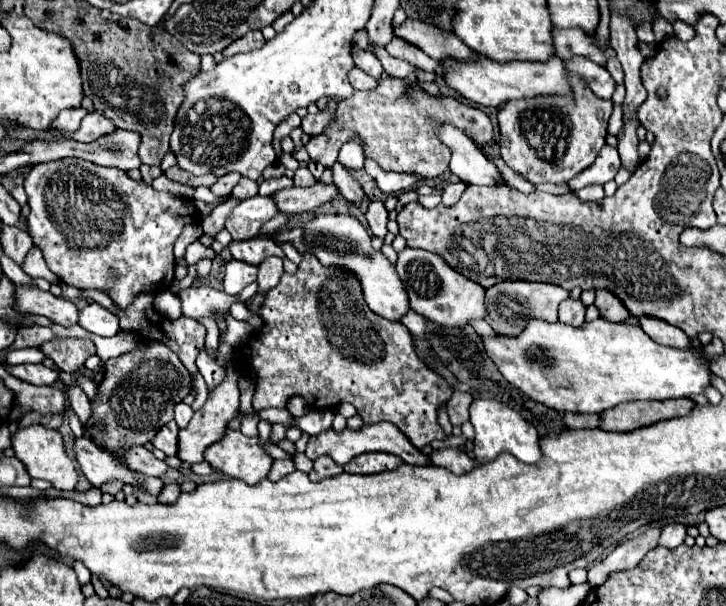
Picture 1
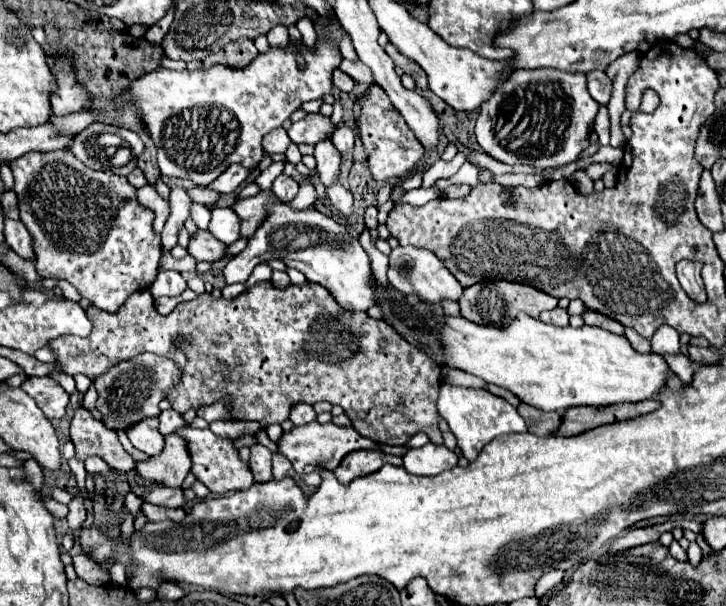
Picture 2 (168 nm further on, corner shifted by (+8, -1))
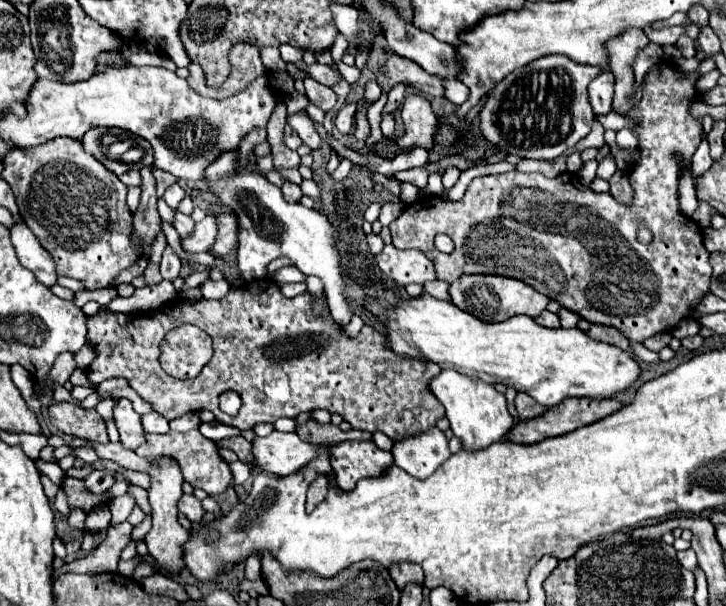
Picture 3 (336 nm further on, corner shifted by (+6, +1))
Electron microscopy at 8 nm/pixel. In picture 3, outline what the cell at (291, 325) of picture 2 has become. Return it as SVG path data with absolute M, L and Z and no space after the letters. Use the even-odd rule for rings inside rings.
M268 279L230 289L228 295L218 301L200 299L196 303L188 303L184 299L176 299L156 311L142 313L132 319L130 313L114 313L106 307L100 307L96 315L88 317L88 343L94 347L96 357L86 375L94 385L110 377L128 379L132 389L168 419L176 419L188 411L208 409L220 423L234 425L238 429L254 429L258 423L274 423L280 417L296 417L302 411L326 409L330 413L340 413L354 429L370 433L380 431L392 441L426 433L428 429L436 427L436 421L444 417L444 405L430 391L430 381L440 373L436 363L394 353L386 345L386 337L370 325L364 325L356 337L348 337L344 325L336 323L328 311L324 317L318 317L314 315L312 307L314 297L308 291L288 299L280 293L278 285ZM184 323L204 329L214 343L214 357L208 365L204 365L200 375L190 381L172 379L170 375L164 375L162 367L158 365L160 341L170 329ZM226 389L234 389L242 397L242 409L236 417L222 413L218 407L218 395Z

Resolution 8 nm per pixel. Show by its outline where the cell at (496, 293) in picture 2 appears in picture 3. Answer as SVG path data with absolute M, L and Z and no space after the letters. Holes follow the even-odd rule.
M462 275L458 281L454 281L450 285L450 297L458 309L462 309L482 321L488 321L488 323L506 321L520 313L536 317L550 303L550 297L538 293L530 285L526 285L518 279L502 277L502 275Z

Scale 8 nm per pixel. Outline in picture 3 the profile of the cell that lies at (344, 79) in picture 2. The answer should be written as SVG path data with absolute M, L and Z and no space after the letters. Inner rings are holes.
M314 63L306 69L308 77L316 79L318 83L322 85L328 85L328 87L334 87L340 79L342 79L342 73L340 71L334 71L330 65L320 65L320 63Z

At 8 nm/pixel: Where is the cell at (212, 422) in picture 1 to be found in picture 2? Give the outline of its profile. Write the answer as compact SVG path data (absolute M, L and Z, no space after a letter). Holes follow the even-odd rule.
M172 433L166 435L164 451L156 457L148 457L146 461L138 461L134 471L146 481L154 481L164 487L182 487L190 465L186 441Z

